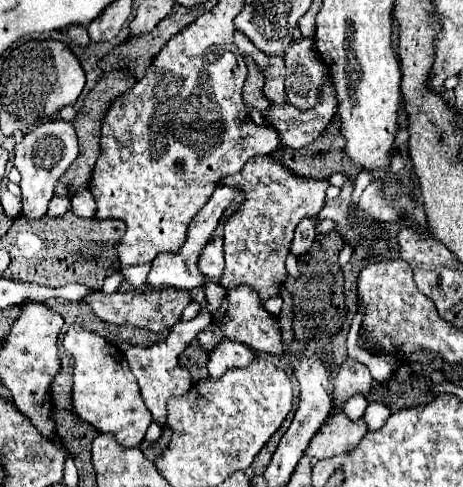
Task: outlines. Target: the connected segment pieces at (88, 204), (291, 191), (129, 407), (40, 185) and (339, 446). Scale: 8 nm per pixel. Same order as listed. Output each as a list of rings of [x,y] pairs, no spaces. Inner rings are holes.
[[[87,187],[79,189],[71,197],[71,211],[73,211],[73,215],[83,217],[83,219],[91,219],[93,217],[93,213],[95,213],[95,199],[89,195]]]
[[[265,155],[249,159],[241,173],[225,177],[221,184],[239,189],[245,199],[225,223],[225,271],[219,283],[225,289],[249,285],[257,289],[261,301],[265,301],[279,293],[279,285],[287,277],[285,257],[291,249],[295,225],[315,217],[323,209],[329,181],[297,177],[281,161]]]
[[[71,325],[67,329],[63,347],[75,359],[71,391],[71,407],[75,415],[85,419],[99,431],[113,433],[117,441],[121,441],[121,445],[137,447],[143,441],[153,417],[145,407],[139,385],[121,351],[113,343],[79,325]]]
[[[55,119],[37,125],[31,133],[27,133],[13,149],[13,165],[21,173],[21,193],[23,193],[23,215],[25,217],[43,217],[47,211],[47,205],[53,197],[53,189],[59,181],[59,177],[69,169],[69,165],[75,161],[79,153],[77,147],[77,135],[73,131],[71,121]]]
[[[343,411],[325,419],[325,423],[317,429],[313,439],[309,441],[303,455],[311,459],[327,459],[341,453],[347,453],[361,437],[365,435],[367,425],[363,419],[351,421]]]

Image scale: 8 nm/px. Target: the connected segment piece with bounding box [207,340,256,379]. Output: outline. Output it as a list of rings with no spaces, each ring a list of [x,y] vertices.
[[[225,340],[214,349],[208,359],[208,376],[217,379],[229,369],[245,367],[245,363],[251,362],[255,357],[255,354],[240,354],[237,342]]]

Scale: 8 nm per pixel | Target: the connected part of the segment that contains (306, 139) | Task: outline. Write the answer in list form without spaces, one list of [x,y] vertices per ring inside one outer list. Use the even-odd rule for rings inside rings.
[[[331,77],[321,85],[321,95],[315,107],[311,109],[297,109],[291,103],[285,105],[271,105],[265,113],[265,125],[273,127],[279,133],[281,145],[291,149],[301,149],[313,143],[329,125],[337,109],[335,85]]]

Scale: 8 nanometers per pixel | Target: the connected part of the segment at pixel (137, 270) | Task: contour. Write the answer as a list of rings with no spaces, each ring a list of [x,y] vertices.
[[[133,265],[129,269],[121,269],[125,275],[125,287],[131,291],[139,291],[139,287],[147,281],[147,275],[151,271],[151,265]]]

